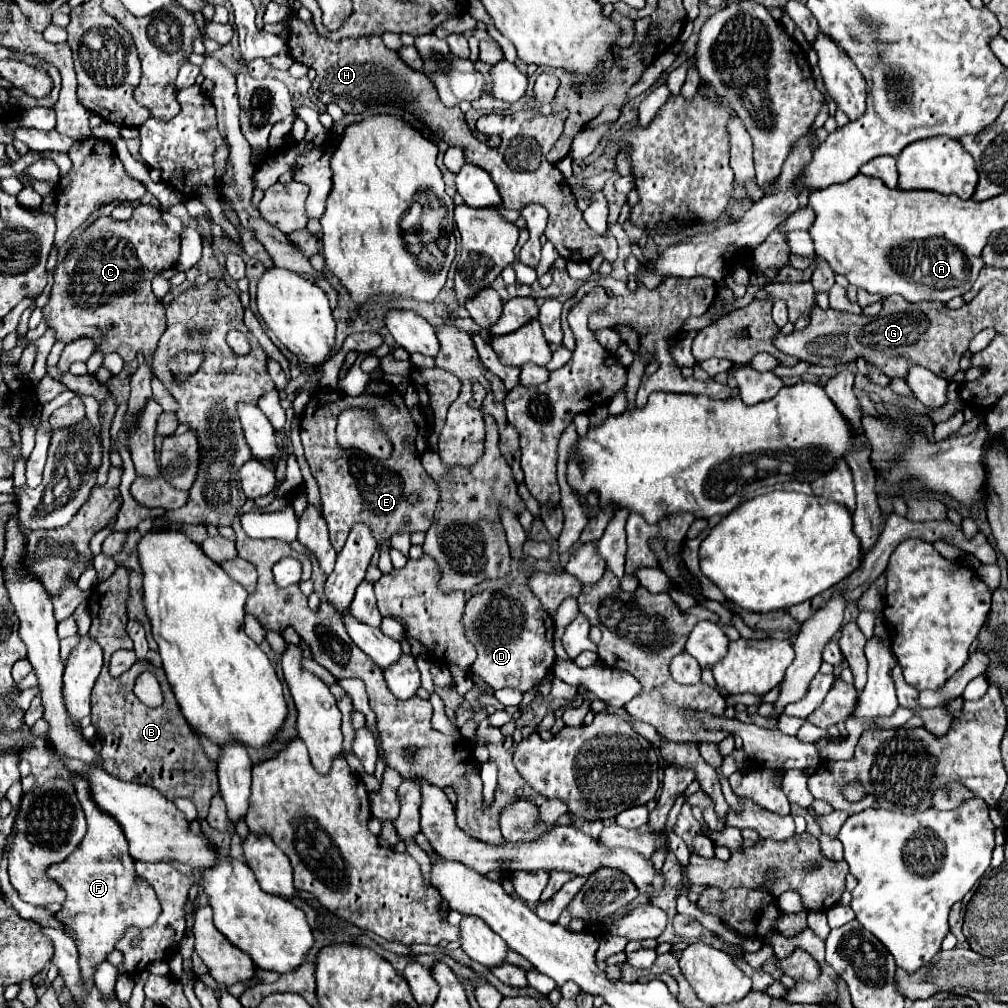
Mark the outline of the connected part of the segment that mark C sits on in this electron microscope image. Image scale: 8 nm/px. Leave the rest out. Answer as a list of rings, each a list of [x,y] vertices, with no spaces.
[[[137,206],[133,210],[133,218],[127,222],[115,222],[107,216],[97,218],[73,242],[73,252],[77,258],[65,258],[53,272],[55,282],[51,288],[51,298],[41,308],[41,312],[47,326],[55,330],[55,338],[63,344],[69,344],[77,338],[89,338],[89,330],[95,330],[95,336],[91,338],[97,346],[95,352],[117,352],[125,362],[131,362],[141,352],[145,362],[149,362],[167,326],[165,306],[151,292],[151,280],[159,272],[177,264],[179,242],[181,236],[169,230],[169,226],[161,218],[161,210],[155,206]]]

